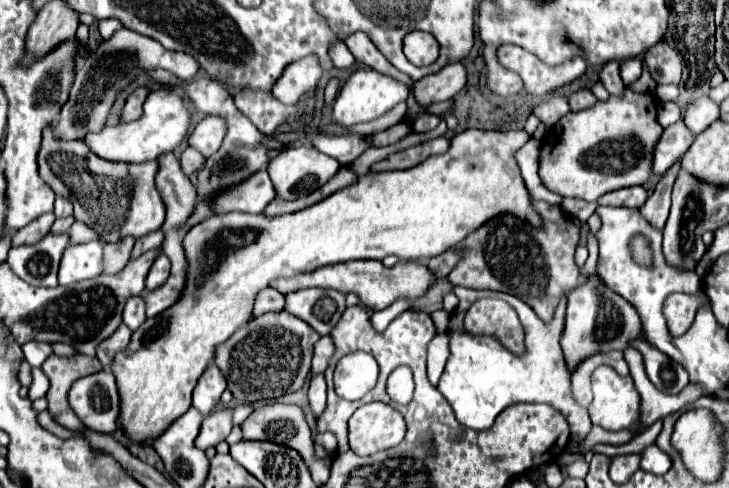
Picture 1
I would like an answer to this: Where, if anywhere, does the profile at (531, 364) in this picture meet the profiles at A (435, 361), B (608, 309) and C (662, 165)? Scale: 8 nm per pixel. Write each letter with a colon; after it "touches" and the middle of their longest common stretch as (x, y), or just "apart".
A: touches (447, 358)
B: touches (561, 334)
C: apart

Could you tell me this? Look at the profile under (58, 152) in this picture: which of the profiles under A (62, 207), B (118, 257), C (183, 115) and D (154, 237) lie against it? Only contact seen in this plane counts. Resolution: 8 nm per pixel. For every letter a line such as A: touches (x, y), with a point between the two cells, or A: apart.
A: touches (67, 199)
B: touches (122, 239)
C: touches (115, 160)
D: touches (149, 232)

